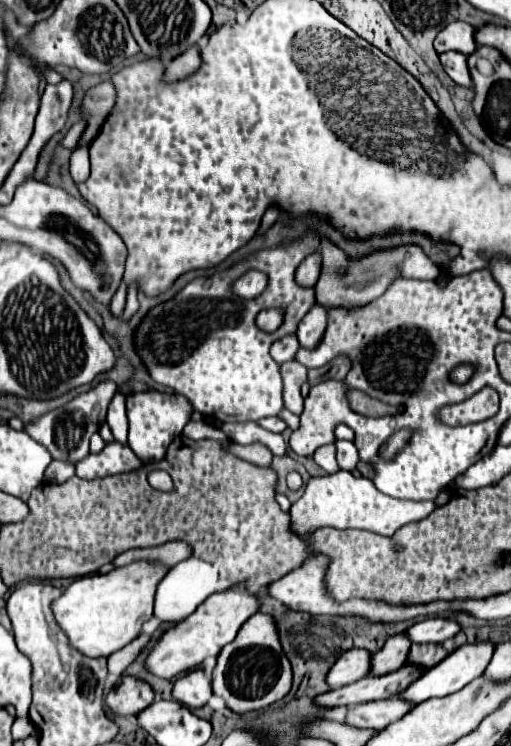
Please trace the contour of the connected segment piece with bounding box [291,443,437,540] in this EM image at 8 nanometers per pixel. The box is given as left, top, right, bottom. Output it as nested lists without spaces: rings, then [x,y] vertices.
[[[333,443],[321,446],[315,451],[313,460],[327,470],[331,476],[311,478],[303,496],[297,504],[291,506],[291,532],[299,538],[309,538],[317,528],[369,528],[377,534],[392,536],[401,526],[409,522],[419,522],[427,518],[435,508],[435,500],[401,500],[393,496],[385,496],[379,492],[369,478],[355,478],[351,472],[339,470],[335,462],[335,446]]]

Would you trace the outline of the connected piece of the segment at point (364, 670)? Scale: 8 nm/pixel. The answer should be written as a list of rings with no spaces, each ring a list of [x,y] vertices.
[[[349,650],[341,654],[333,670],[327,674],[327,684],[331,688],[341,688],[365,678],[371,670],[371,652],[369,650]]]

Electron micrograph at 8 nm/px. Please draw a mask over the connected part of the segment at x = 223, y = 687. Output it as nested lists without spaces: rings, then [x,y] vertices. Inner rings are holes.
[[[257,612],[241,626],[237,638],[221,650],[213,670],[213,694],[221,696],[227,708],[237,714],[259,710],[281,700],[291,690],[291,682],[293,672],[281,650],[275,618],[263,612]]]

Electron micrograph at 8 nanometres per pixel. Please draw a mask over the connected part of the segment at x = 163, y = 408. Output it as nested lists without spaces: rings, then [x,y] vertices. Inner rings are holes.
[[[135,392],[125,396],[125,408],[129,418],[129,446],[131,450],[147,464],[147,462],[159,462],[167,446],[175,436],[181,434],[183,426],[191,420],[193,406],[191,402],[181,394],[167,394],[167,392]]]

